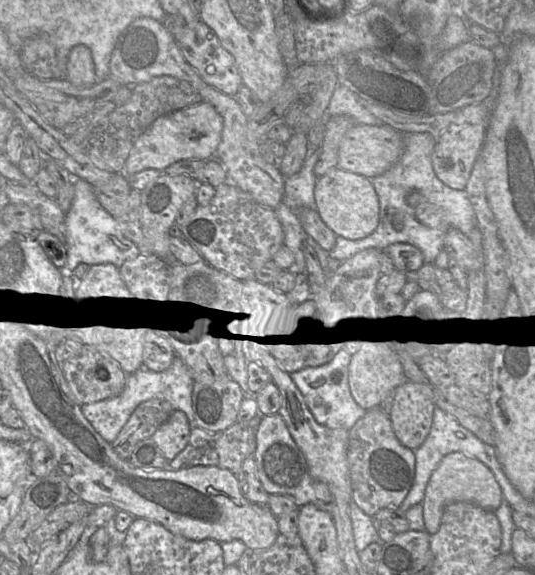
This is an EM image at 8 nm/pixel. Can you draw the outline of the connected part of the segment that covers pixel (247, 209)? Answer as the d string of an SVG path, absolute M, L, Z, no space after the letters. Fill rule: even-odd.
M229 182L216 187L212 200L207 205L198 206L179 230L208 264L239 280L254 278L255 272L272 260L284 244L284 233L275 210L258 204L248 193Z

